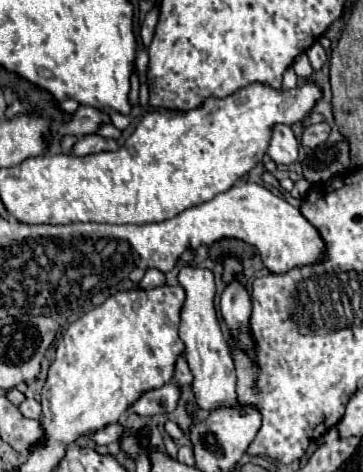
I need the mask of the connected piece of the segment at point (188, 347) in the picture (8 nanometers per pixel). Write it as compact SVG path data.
M183 266L179 270L179 284L185 290L185 302L181 306L181 324L179 336L185 342L185 358L193 372L193 392L195 402L199 408L219 408L219 406L233 406L237 400L235 394L235 364L227 340L221 332L221 326L215 316L213 298L215 298L215 282L213 272L199 266Z

